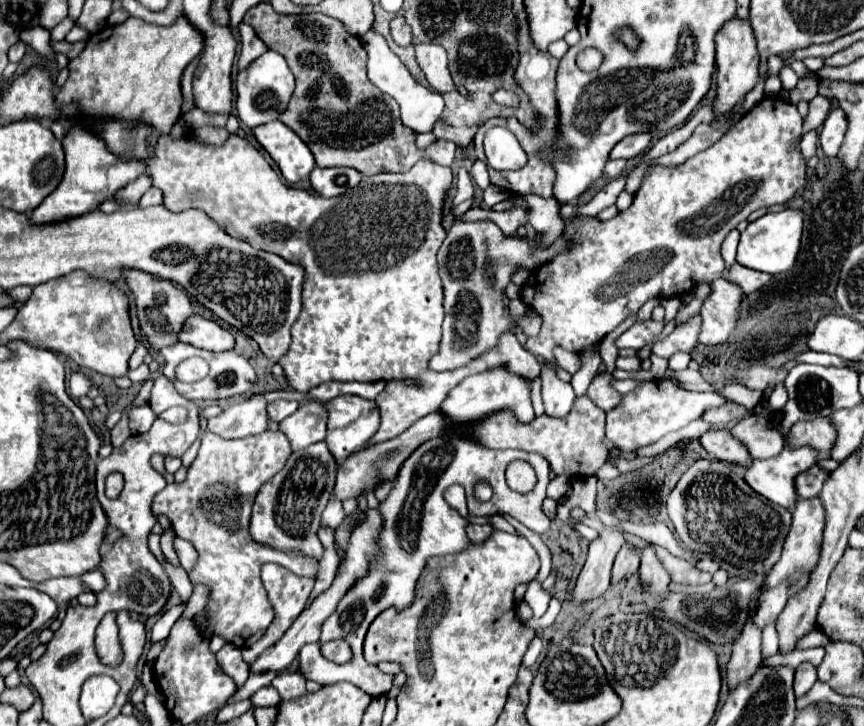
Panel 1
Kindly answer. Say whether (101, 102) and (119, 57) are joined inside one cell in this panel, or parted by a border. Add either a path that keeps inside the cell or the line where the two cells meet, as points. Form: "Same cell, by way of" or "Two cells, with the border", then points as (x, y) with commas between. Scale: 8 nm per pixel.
Same cell, by way of (113, 80)

